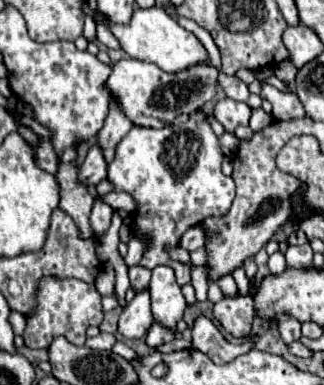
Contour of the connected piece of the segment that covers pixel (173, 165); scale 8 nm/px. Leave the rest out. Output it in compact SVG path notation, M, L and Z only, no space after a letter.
M198 109L196 113L190 115L190 119L182 125L166 125L162 129L146 129L146 127L138 127L134 125L126 137L118 143L116 147L116 155L112 159L112 163L108 165L108 179L114 183L116 191L126 191L130 193L136 203L138 209L132 213L132 229L136 235L146 235L146 231L152 235L152 243L148 247L148 251L144 253L140 265L154 269L154 265L170 265L176 271L176 279L178 285L190 283L190 267L172 261L166 253L164 253L164 245L178 245L182 233L198 223L202 223L206 217L210 215L222 215L226 213L226 209L230 209L232 199L234 199L234 181L230 181L230 177L224 177L220 171L222 165L222 153L220 153L220 145L218 145L218 137L214 135L208 117L204 113L204 109Z

